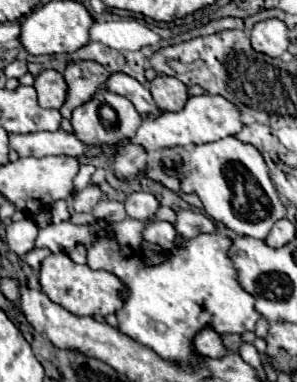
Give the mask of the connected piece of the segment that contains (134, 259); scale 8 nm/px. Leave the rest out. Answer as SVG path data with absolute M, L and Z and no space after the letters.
M211 232L211 234L199 234L193 240L181 240L177 248L165 252L167 256L159 264L147 264L143 262L141 252L133 250L131 246L121 246L111 236L99 236L95 238L93 246L87 250L87 266L93 270L107 270L115 274L129 290L129 298L125 300L123 308L117 312L119 330L133 338L135 342L151 348L161 358L177 360L177 362L189 362L197 358L197 352L193 350L193 338L203 330L205 326L211 326L217 334L245 334L253 332L257 322L261 320L261 314L255 310L255 298L247 294L237 280L235 266L229 258L231 238L225 232Z

